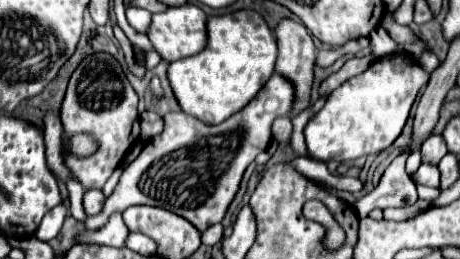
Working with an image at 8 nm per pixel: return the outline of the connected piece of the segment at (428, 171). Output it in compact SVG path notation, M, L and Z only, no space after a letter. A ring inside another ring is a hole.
M421 164L419 170L415 174L411 174L411 180L417 186L431 186L437 188L439 186L439 170L433 164Z

